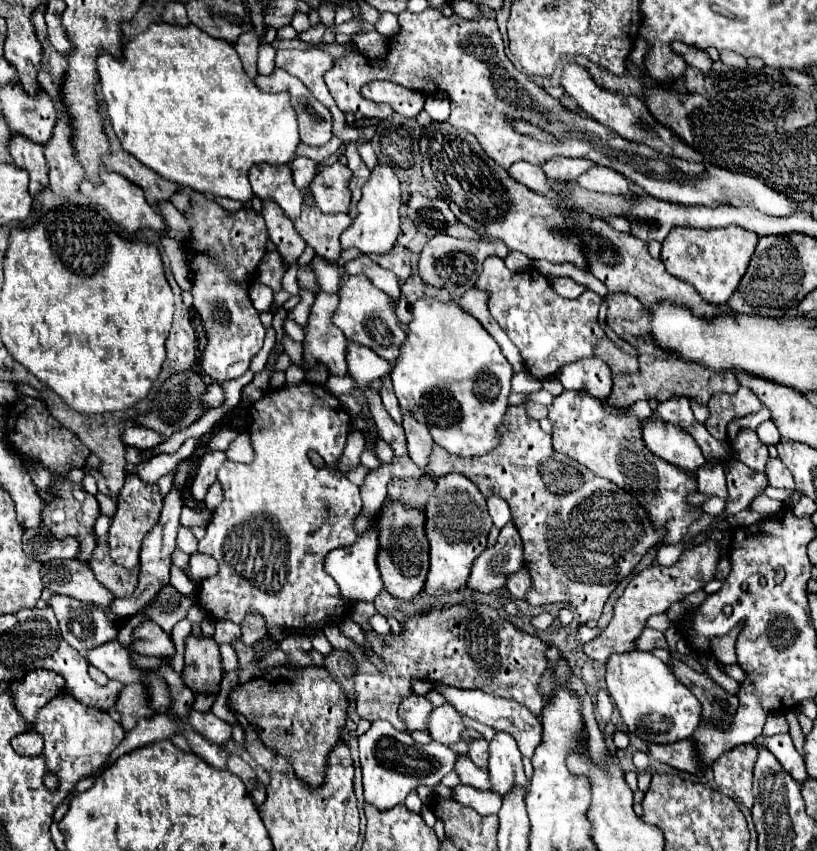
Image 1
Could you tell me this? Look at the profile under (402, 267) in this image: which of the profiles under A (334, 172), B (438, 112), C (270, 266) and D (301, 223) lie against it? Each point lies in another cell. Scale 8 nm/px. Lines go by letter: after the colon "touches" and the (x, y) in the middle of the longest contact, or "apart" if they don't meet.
A: apart
B: apart
C: apart
D: apart

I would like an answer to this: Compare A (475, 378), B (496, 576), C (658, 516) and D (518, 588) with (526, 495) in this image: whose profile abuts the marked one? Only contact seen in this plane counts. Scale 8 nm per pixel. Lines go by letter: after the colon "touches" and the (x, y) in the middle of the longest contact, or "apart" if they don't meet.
A: touches (478, 455)
B: touches (521, 541)
C: touches (613, 483)
D: touches (530, 581)

